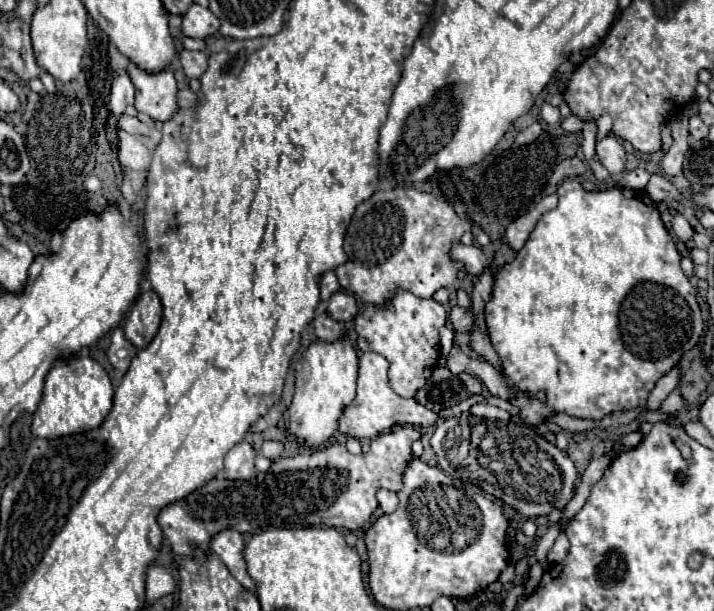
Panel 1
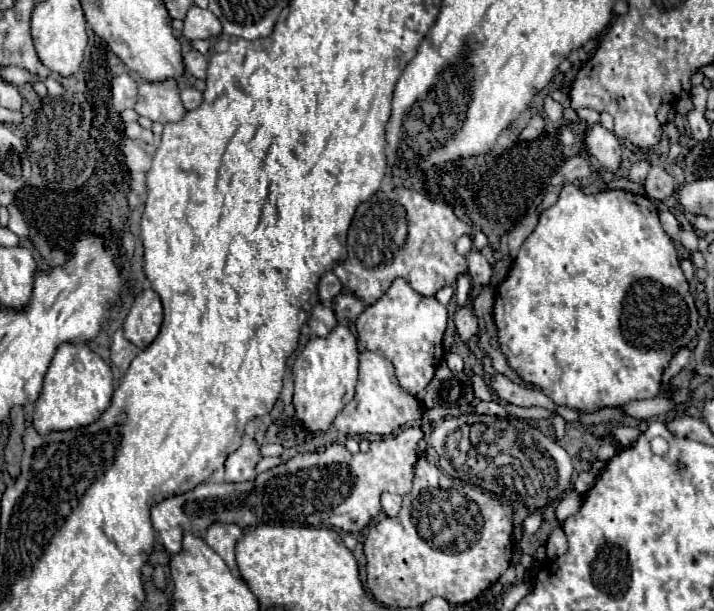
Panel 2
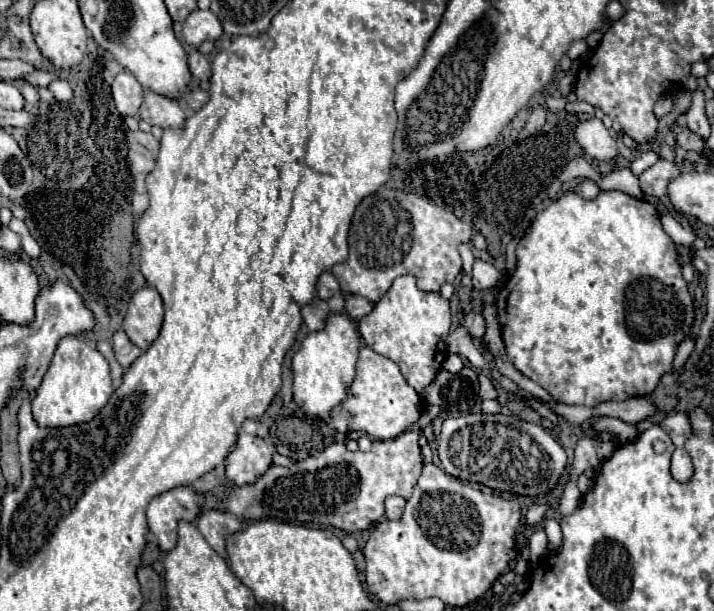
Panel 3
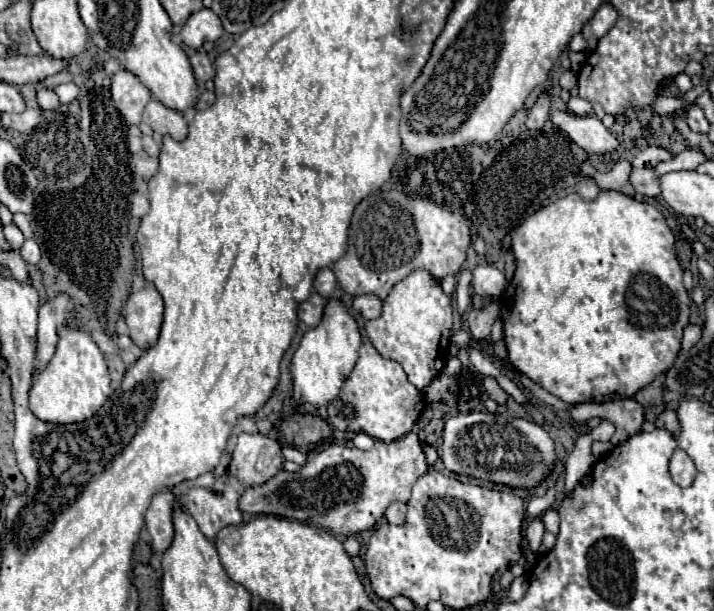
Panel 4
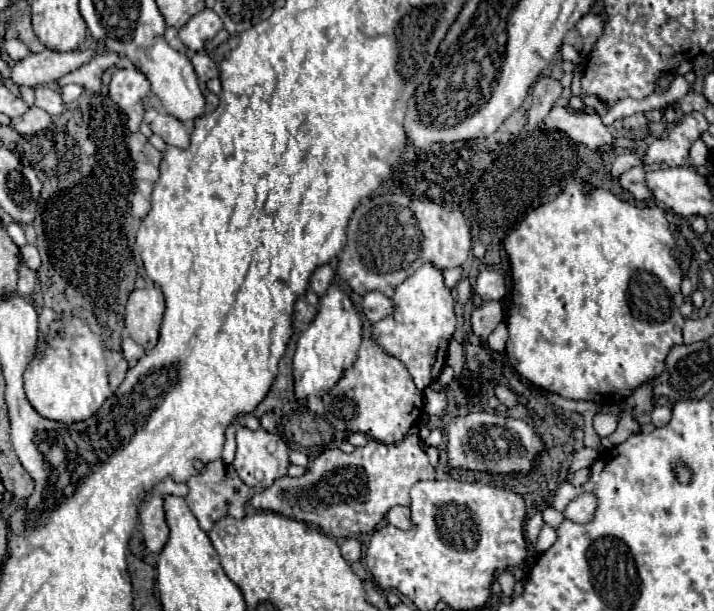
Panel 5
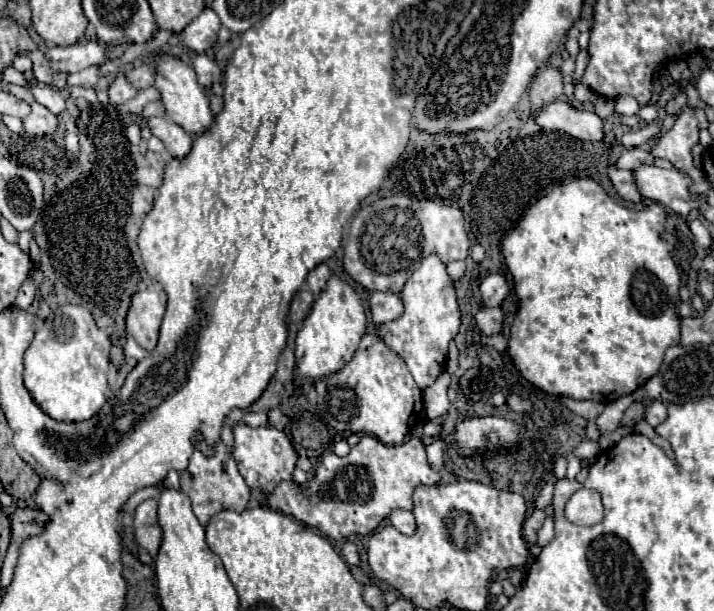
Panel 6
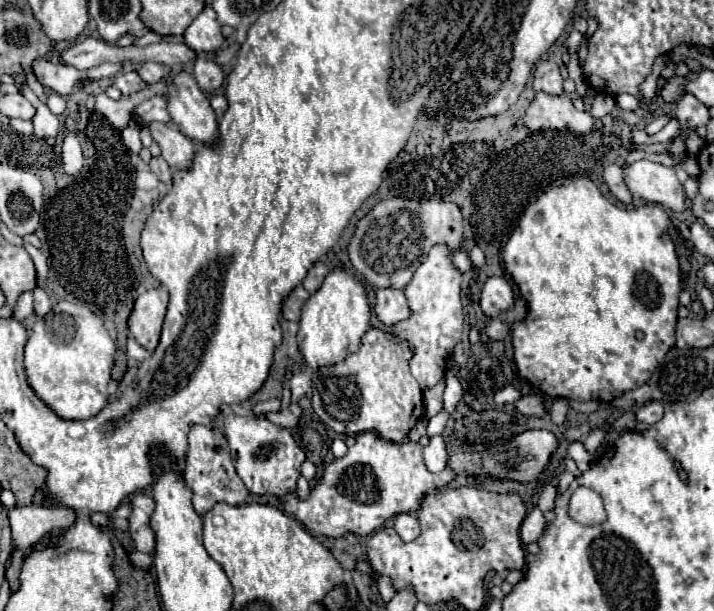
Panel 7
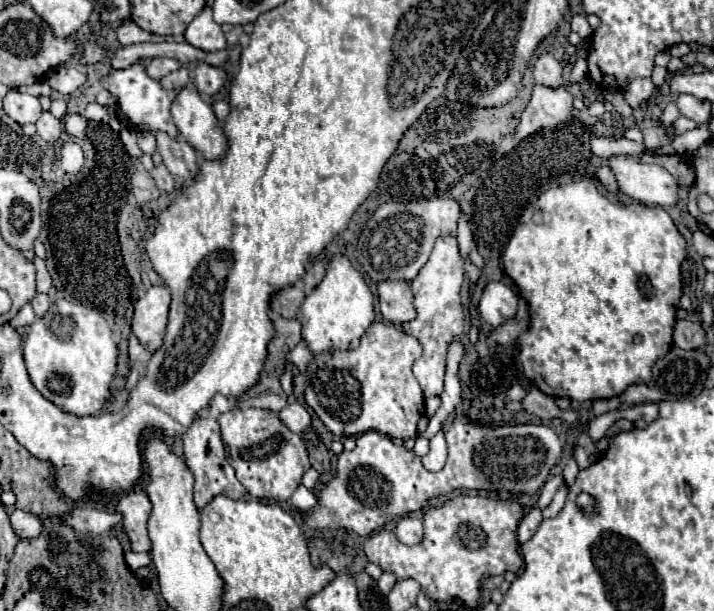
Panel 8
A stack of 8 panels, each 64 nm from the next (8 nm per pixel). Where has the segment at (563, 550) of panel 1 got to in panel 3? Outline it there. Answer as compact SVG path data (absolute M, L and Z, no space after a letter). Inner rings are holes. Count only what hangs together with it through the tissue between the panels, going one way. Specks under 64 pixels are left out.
M552 518L546 520L546 534L548 534L548 550L556 552L562 546L562 532L560 532L560 524Z

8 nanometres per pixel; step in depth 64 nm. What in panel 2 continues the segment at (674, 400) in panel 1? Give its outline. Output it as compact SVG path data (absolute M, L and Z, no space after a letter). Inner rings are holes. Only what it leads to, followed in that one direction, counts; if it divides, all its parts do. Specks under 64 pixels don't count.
M656 396L652 400L638 400L638 402L632 402L632 404L626 404L622 406L622 410L632 416L632 418L654 418L654 416L662 416L662 414L668 414L670 410L674 410L674 400L672 398L662 398L662 396Z

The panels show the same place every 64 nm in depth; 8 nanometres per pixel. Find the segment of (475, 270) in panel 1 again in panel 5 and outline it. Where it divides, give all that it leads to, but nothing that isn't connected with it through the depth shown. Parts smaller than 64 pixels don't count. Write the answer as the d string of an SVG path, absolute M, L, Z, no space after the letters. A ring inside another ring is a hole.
M484 268L480 270L478 278L476 278L476 286L474 292L480 294L480 298L486 300L500 300L506 294L506 282L504 276L492 268Z

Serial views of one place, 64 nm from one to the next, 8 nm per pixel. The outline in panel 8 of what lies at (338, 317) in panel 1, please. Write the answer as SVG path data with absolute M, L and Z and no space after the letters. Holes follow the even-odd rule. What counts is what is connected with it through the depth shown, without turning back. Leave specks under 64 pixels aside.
M382 282L378 284L378 300L380 300L380 312L386 322L392 324L404 324L408 320L416 318L416 310L412 304L412 292L410 282Z

